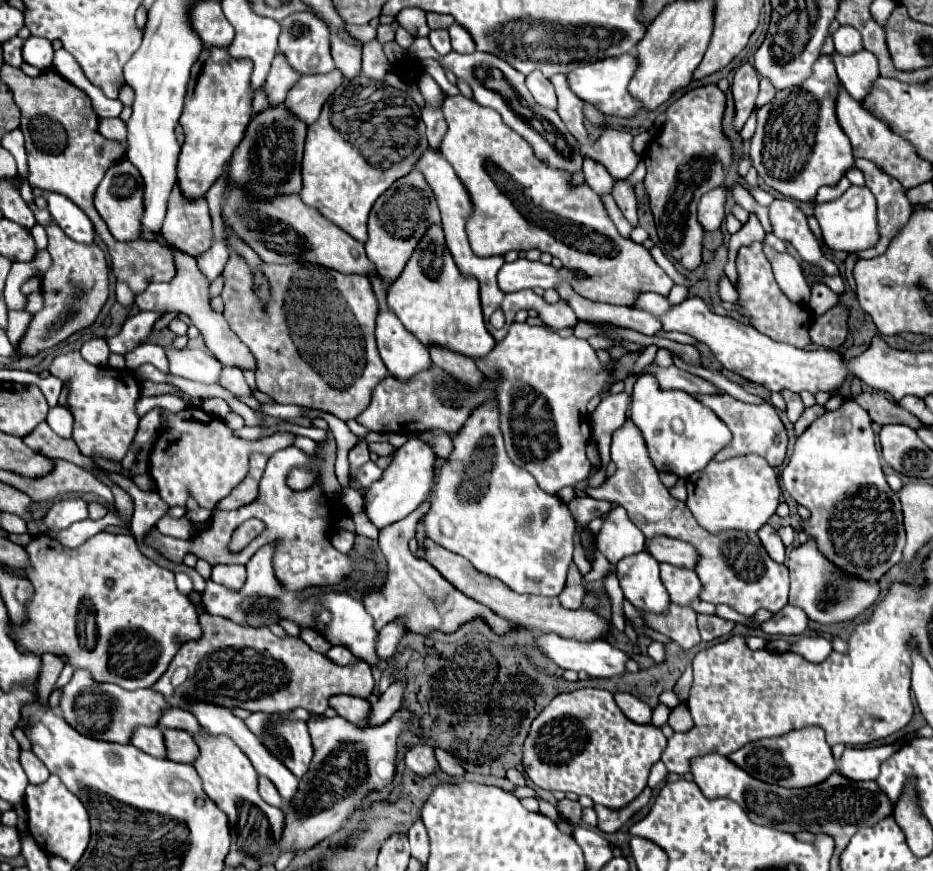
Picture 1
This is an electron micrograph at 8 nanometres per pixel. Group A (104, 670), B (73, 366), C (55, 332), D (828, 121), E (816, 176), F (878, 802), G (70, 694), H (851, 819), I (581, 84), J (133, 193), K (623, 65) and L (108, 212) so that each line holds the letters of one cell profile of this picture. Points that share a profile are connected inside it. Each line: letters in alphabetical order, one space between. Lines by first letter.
A
B
C
D E
F H
G
I K
J L

